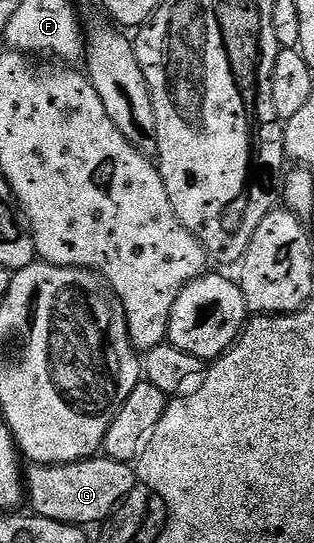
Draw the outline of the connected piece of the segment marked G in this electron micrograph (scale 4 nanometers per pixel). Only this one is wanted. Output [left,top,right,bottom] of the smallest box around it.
[24,456,137,526]

